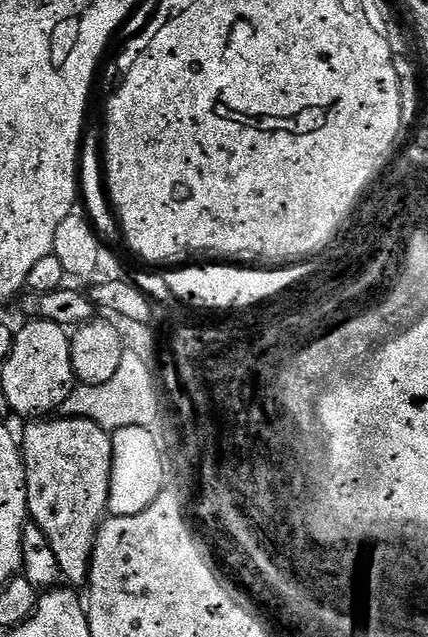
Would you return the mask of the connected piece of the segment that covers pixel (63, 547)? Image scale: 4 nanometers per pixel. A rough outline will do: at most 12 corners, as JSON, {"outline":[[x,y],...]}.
{"outline":[[42,418],[20,436],[28,516],[85,585],[114,482],[111,433]]}

